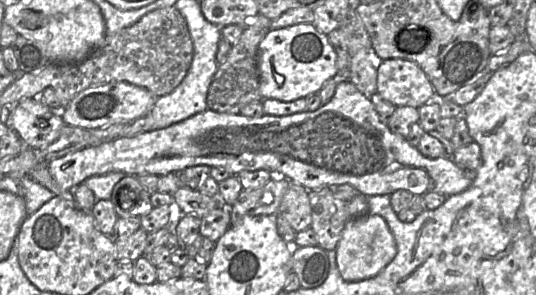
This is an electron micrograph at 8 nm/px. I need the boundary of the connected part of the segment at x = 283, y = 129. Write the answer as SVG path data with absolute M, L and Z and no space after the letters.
M350 80L338 82L330 101L314 111L305 110L287 116L263 114L260 117L247 117L240 113L219 113L207 108L166 128L140 133L134 137L118 137L111 142L85 147L47 163L54 180L64 190L73 190L89 177L110 172L124 172L132 176L162 176L197 165L222 167L231 175L237 175L241 171L265 169L272 175L284 177L308 190L350 184L358 193L367 197L390 195L396 190L407 190L414 195L437 192L447 197L456 196L471 187L476 173L462 169L450 158L424 156L403 136L393 133L387 124L380 120L370 97L360 92Z

